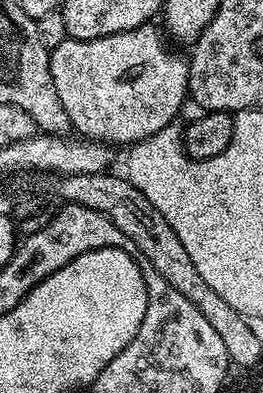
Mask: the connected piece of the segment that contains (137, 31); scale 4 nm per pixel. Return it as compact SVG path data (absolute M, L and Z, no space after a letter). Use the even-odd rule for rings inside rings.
M152 24L139 26L94 40L65 37L64 42L51 47L48 59L54 92L58 92L58 100L62 100L62 108L66 108L66 116L72 121L72 130L79 137L124 148L154 136L154 132L162 132L162 128L177 121L176 117L184 106L184 98L186 102L189 97L188 58L185 55L168 54L164 47L165 35L154 27Z

